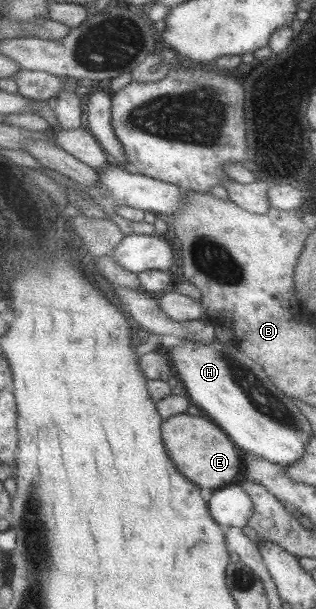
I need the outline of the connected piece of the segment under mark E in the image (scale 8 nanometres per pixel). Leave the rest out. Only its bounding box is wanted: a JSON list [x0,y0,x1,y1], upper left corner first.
[162,414,242,492]

